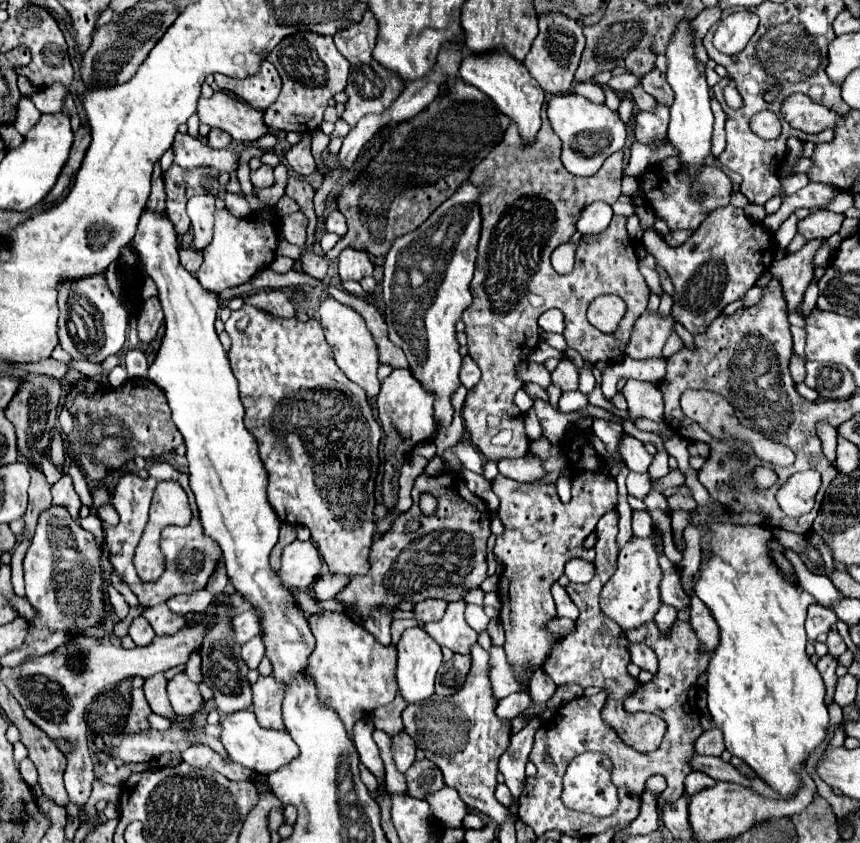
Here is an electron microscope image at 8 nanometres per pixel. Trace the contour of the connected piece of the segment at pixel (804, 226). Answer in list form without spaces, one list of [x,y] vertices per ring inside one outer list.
[[[815,210],[807,218],[799,220],[797,228],[805,236],[805,240],[827,240],[837,234],[843,222],[843,214],[833,214],[827,210]]]

